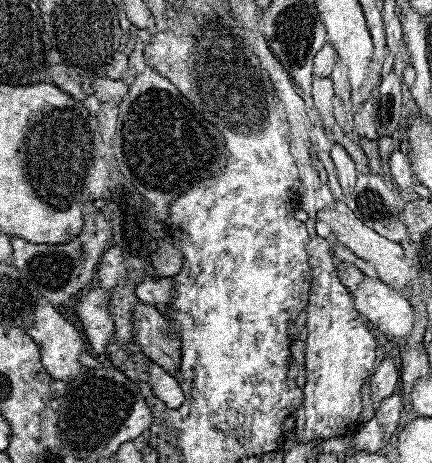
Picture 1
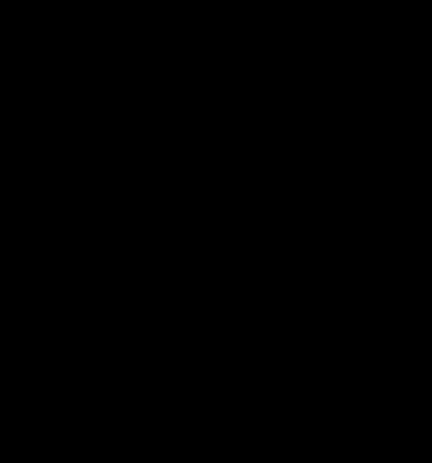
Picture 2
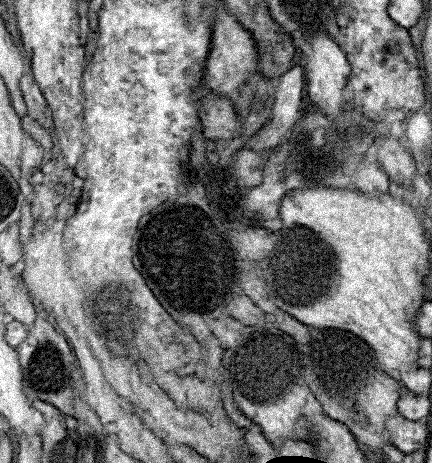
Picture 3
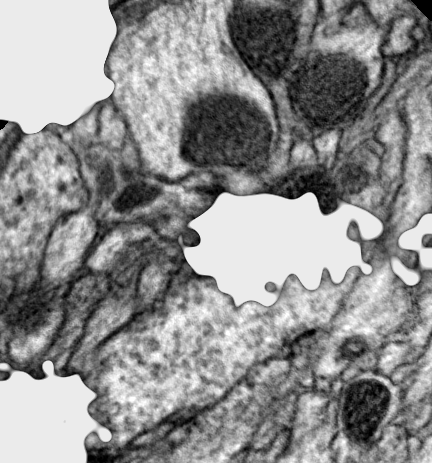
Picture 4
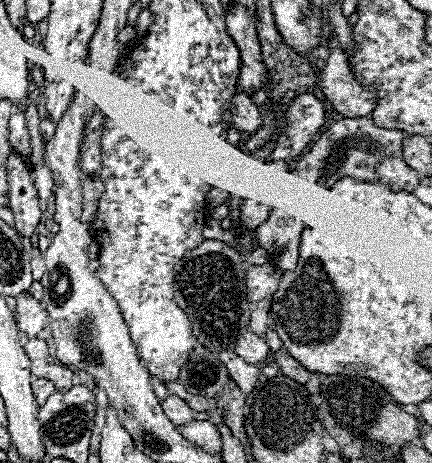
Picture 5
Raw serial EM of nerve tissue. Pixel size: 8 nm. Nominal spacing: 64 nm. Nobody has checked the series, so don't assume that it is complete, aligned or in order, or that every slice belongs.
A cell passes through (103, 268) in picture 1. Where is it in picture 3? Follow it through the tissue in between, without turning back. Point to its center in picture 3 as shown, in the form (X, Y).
(248, 165)

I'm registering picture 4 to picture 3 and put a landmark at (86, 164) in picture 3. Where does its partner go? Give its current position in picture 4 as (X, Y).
(278, 350)

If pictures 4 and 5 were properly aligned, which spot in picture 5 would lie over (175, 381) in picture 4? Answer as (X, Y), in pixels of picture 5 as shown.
(169, 67)

